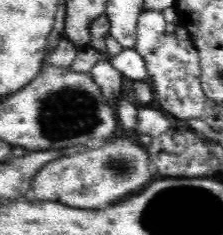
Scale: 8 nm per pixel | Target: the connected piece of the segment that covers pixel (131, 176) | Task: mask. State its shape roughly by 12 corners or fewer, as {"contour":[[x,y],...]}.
{"contour":[[112,138],[46,163],[43,201],[103,209],[154,171],[138,141]]}

